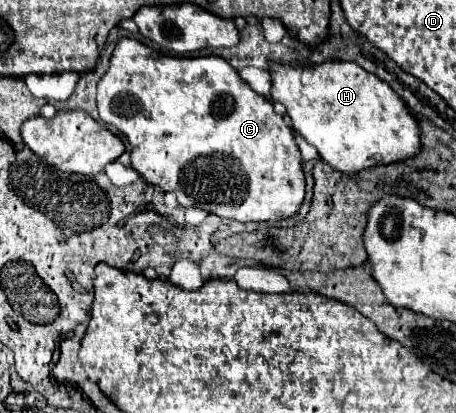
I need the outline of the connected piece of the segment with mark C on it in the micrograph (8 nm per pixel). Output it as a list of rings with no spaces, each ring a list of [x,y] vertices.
[[[124,37],[98,83],[98,113],[106,125],[122,131],[130,141],[132,169],[150,185],[176,193],[182,207],[198,207],[236,221],[282,221],[300,211],[306,179],[290,125],[222,57],[164,57],[152,53],[140,41]]]

